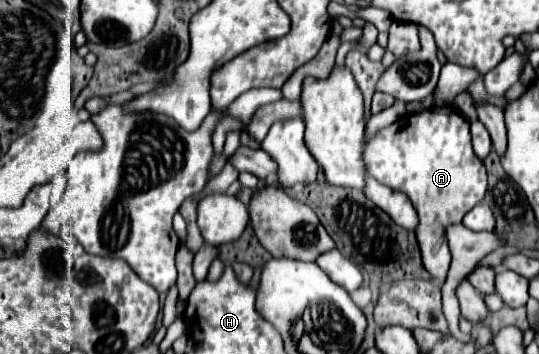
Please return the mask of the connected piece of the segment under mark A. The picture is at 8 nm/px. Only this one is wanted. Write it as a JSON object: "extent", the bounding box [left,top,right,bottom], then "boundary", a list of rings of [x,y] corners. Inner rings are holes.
{"extent":[365,107,487,283],"boundary":[[[433,107],[405,115],[369,139],[365,161],[369,163],[369,175],[391,189],[403,191],[411,199],[419,213],[415,233],[425,269],[443,283],[451,263],[445,229],[461,223],[463,215],[471,211],[487,191],[485,165],[473,153],[469,123],[453,107]]]}

